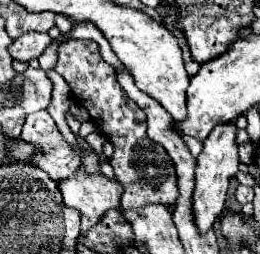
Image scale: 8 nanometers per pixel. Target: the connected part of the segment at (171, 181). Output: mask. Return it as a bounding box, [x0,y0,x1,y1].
[54,40,178,208]

